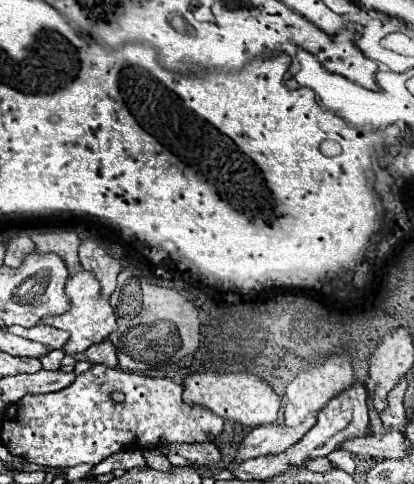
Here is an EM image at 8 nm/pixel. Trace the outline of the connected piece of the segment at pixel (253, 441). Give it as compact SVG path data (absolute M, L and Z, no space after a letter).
M307 416L295 428L287 428L287 426L279 426L279 424L257 426L241 442L235 462L241 462L245 458L279 454L279 452L287 450L289 446L293 446L295 442L299 442L315 424L317 424L317 416Z

